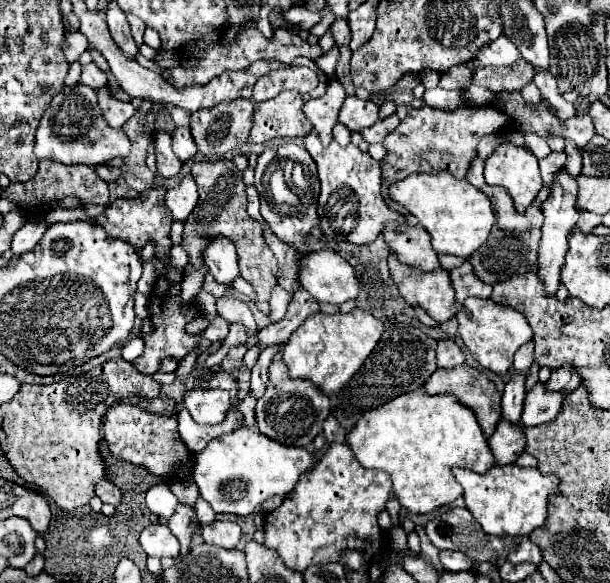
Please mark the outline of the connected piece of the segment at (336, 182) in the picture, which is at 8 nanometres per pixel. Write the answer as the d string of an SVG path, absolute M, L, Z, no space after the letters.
M313 129L305 137L305 149L317 163L321 195L319 195L319 227L329 237L341 237L351 243L369 243L385 227L385 223L405 223L405 215L391 209L381 195L381 167L369 153L363 153L355 145L341 147L335 139L329 147L321 147L317 131Z

